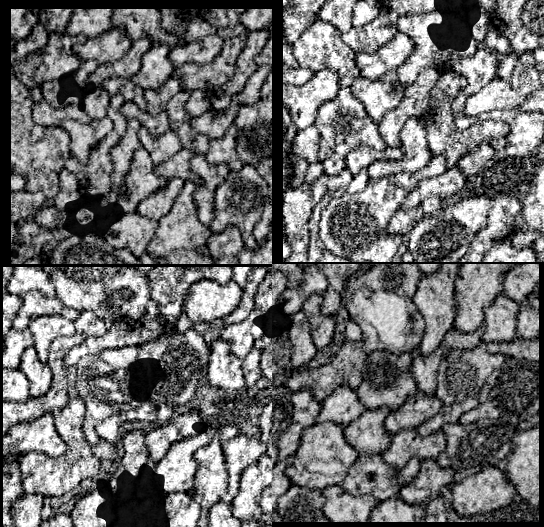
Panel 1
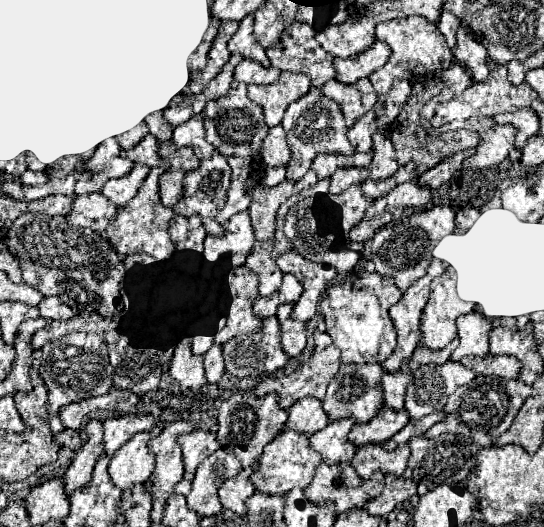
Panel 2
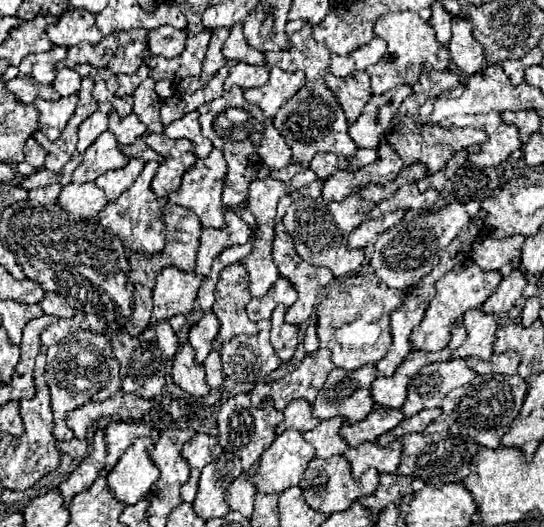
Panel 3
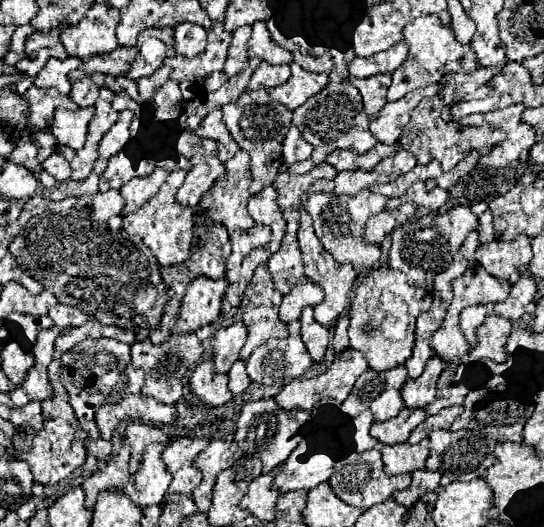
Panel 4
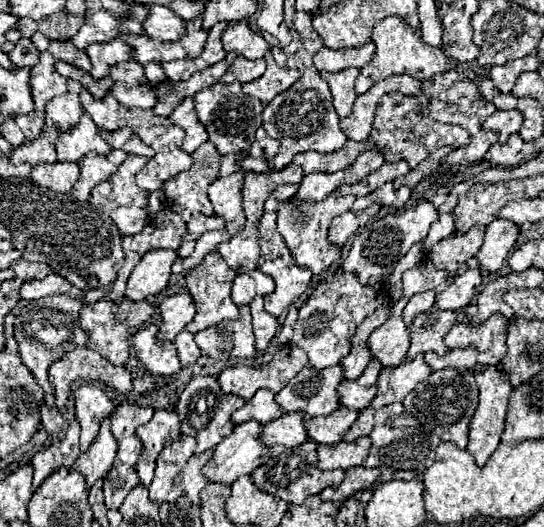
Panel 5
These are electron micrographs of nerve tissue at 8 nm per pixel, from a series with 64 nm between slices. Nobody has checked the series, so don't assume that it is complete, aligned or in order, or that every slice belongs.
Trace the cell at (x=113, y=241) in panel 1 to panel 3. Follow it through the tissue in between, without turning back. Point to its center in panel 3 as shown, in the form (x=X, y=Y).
(x=88, y=200)

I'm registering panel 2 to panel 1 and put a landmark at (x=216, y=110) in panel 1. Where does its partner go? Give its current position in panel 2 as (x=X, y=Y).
(x=186, y=95)

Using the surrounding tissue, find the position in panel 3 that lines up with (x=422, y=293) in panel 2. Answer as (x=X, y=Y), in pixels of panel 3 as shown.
(x=426, y=291)

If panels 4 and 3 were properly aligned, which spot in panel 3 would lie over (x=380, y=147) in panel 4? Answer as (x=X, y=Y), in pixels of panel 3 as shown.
(x=365, y=153)

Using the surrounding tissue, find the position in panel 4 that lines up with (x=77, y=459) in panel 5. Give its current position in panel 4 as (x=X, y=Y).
(x=125, y=489)

